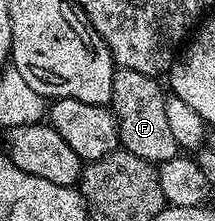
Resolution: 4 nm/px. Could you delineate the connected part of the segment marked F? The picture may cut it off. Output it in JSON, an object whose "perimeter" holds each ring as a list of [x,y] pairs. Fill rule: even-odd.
{"perimeter":[[[116,69],[113,76],[113,96],[109,103],[109,109],[119,125],[120,147],[152,164],[173,160],[180,153],[177,140],[173,140],[173,131],[169,128],[169,119],[165,112],[168,95],[165,90],[163,94],[159,82],[158,77],[149,74]]]}

